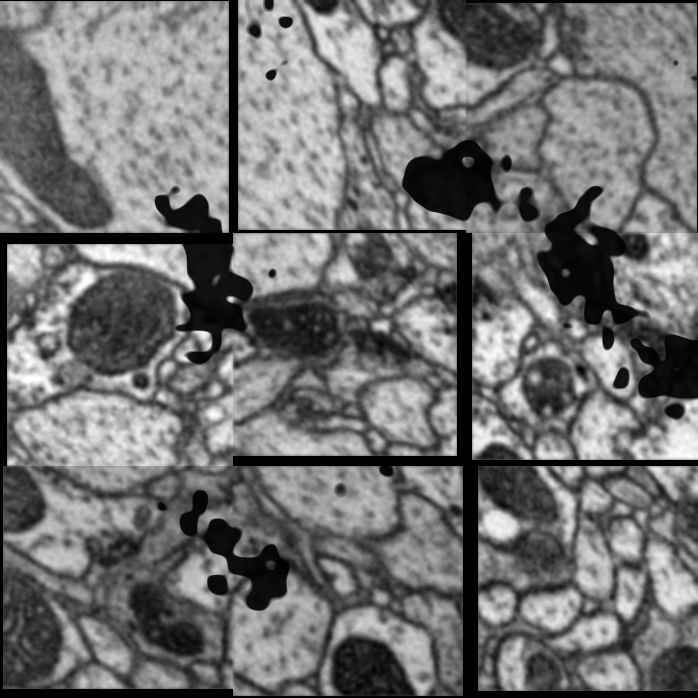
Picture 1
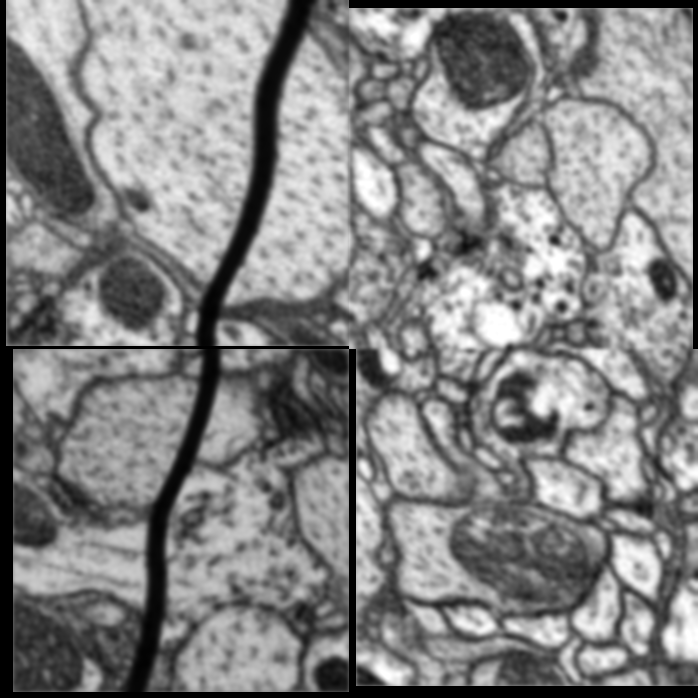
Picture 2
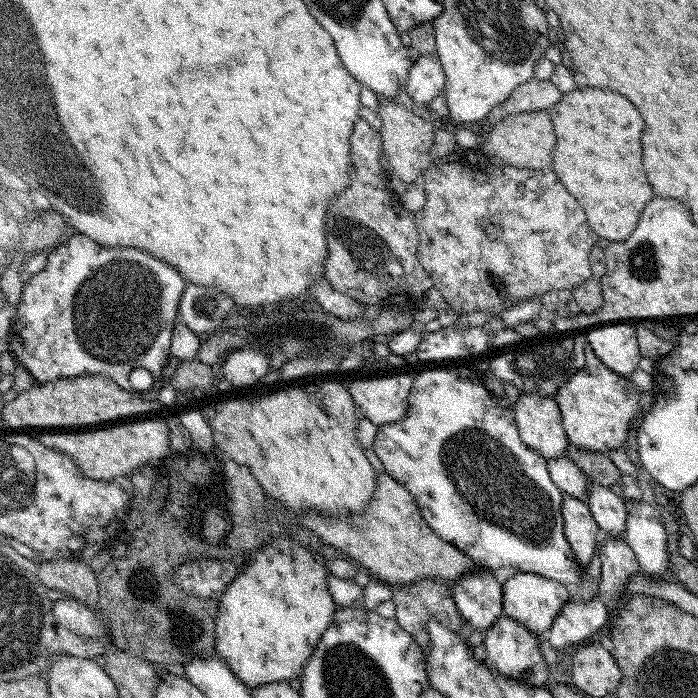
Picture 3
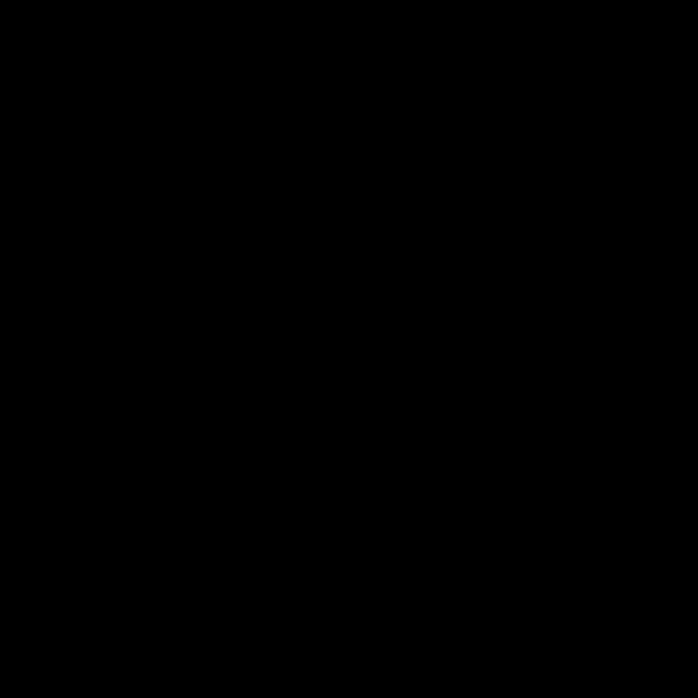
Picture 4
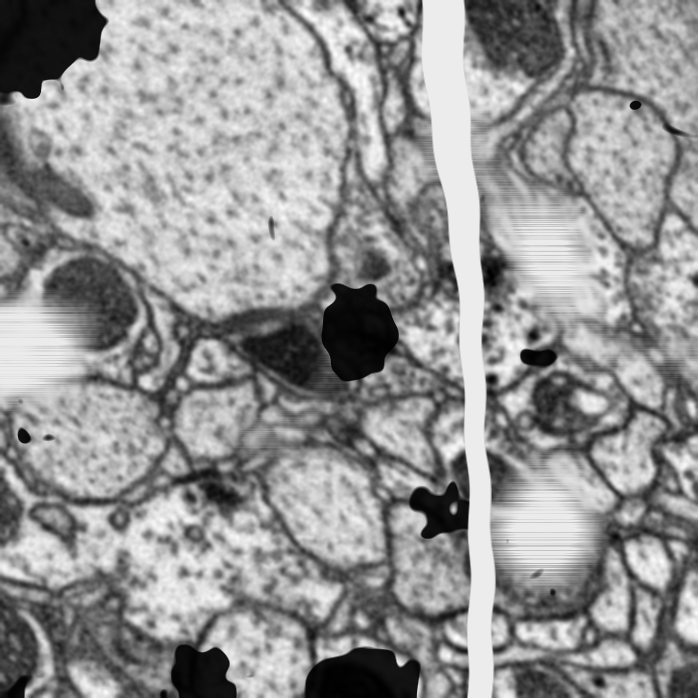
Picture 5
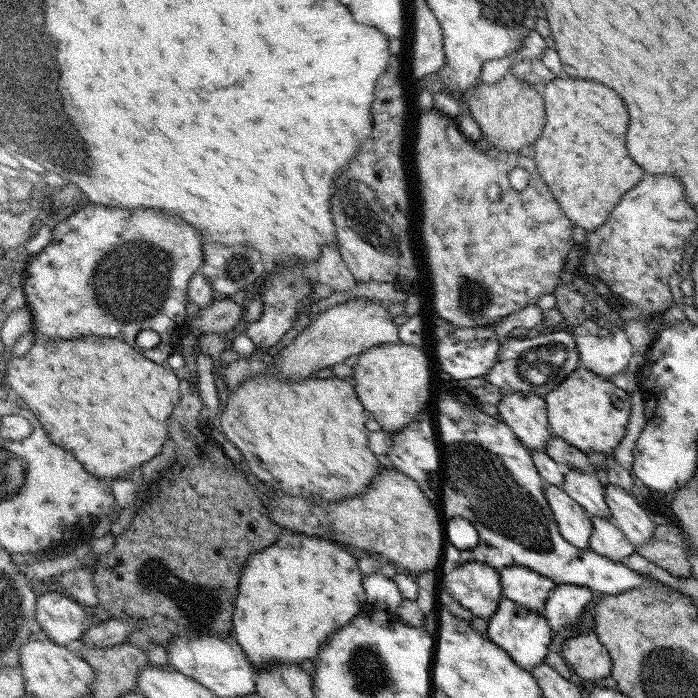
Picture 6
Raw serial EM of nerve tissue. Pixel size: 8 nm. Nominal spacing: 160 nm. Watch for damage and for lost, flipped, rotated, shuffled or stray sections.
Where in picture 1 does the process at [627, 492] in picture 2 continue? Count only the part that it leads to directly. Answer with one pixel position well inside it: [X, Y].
[593, 436]

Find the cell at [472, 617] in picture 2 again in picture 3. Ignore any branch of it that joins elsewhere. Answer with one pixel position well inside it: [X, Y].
[480, 597]

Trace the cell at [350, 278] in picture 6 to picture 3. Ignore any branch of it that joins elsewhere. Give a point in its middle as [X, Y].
[346, 308]

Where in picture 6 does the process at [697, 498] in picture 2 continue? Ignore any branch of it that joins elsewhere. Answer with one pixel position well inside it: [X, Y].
[566, 454]

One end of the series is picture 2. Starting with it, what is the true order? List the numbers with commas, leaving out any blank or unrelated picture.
2, 5, 1, 3, 6

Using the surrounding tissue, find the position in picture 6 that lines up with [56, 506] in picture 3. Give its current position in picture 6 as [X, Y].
[58, 509]

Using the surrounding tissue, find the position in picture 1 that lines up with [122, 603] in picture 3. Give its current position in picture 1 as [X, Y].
[131, 600]

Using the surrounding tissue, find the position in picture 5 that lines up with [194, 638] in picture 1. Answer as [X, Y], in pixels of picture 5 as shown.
[167, 654]

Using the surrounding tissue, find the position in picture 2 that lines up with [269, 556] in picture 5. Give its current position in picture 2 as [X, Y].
[276, 538]

